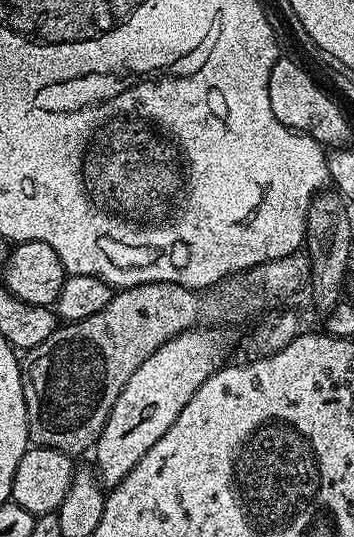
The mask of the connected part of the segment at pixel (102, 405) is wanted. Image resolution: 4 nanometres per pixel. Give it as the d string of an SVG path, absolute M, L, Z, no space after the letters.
M293 254L282 258L281 260L267 260L265 264L259 264L248 269L247 272L237 272L234 276L228 276L224 280L218 281L211 290L196 291L186 286L178 286L170 282L156 282L154 284L139 284L133 288L125 288L117 291L111 302L106 306L106 310L98 310L98 314L90 314L90 318L82 318L73 324L65 323L63 326L57 327L54 334L50 334L50 338L46 338L46 342L42 342L38 346L27 349L22 356L22 367L20 377L22 378L22 386L24 387L24 397L26 398L26 418L28 419L28 438L35 447L53 448L59 452L65 452L73 458L79 457L79 452L84 452L93 447L98 437L102 434L102 430L106 426L106 422L110 418L110 410L114 410L114 402L118 402L118 394L122 394L122 390L126 386L126 382L130 382L130 374L134 374L134 370L138 370L138 366L142 366L142 362L146 362L146 358L150 358L150 354L154 354L156 350L163 346L166 342L170 342L175 336L183 332L189 332L201 324L204 326L228 326L224 324L240 324L243 320L248 320L251 316L256 316L259 312L264 312L267 308L275 306L279 300L284 300L287 296L292 296L300 287L302 289L309 283L309 262L307 255Z

